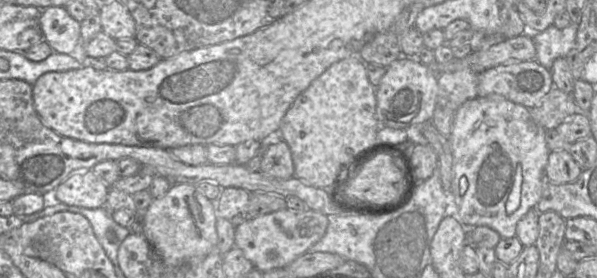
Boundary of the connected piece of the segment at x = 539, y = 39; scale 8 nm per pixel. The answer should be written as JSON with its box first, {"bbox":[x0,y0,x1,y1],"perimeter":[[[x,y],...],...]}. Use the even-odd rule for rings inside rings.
{"bbox":[532,23,579,70],"perimeter":[[[570,23],[562,30],[551,25],[543,32],[532,34],[536,48],[535,60],[550,70],[553,62],[566,57],[575,47],[579,24]]]}

